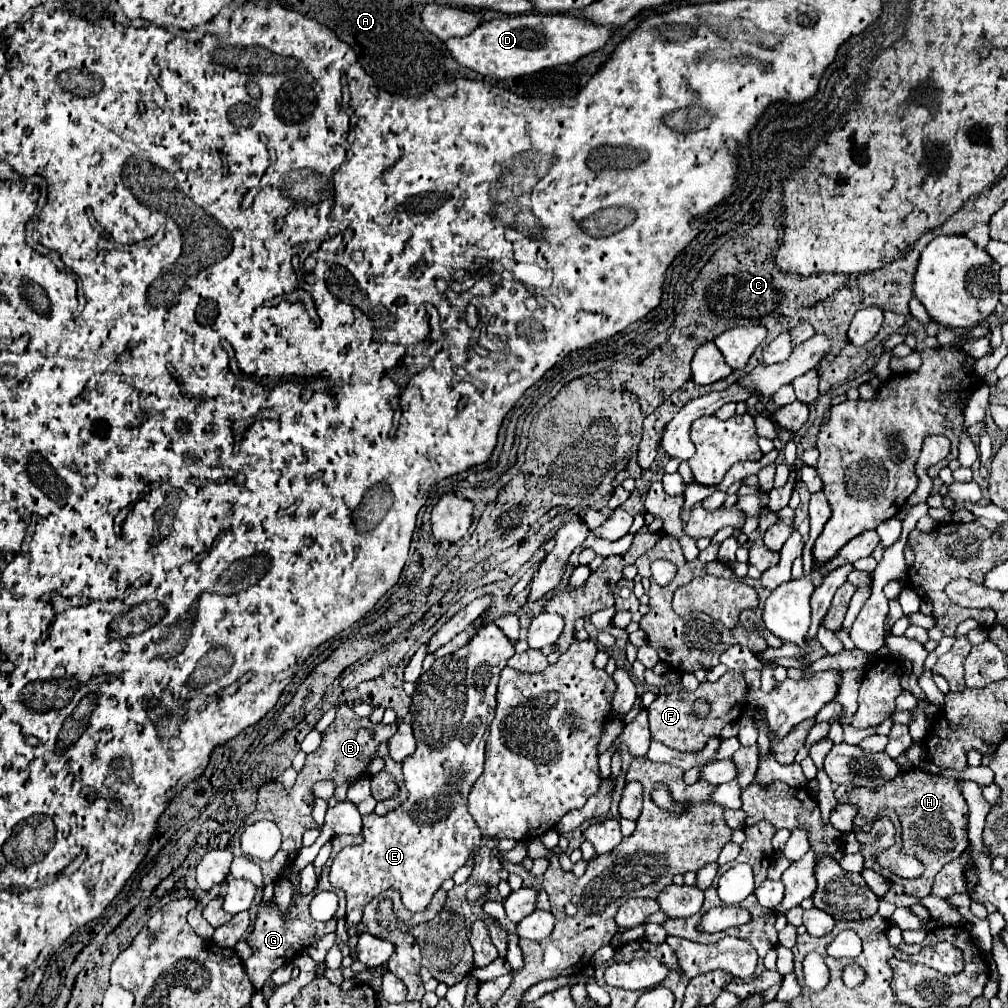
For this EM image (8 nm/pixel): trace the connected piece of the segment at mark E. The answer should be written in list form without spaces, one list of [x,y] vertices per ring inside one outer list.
[[[486,623],[478,633],[458,651],[436,659],[432,669],[420,675],[412,695],[412,729],[416,737],[416,751],[404,759],[404,783],[408,799],[386,815],[364,817],[364,843],[356,847],[344,847],[332,861],[330,883],[346,893],[346,929],[356,927],[362,919],[364,907],[382,891],[396,889],[402,895],[404,907],[410,911],[422,911],[432,895],[440,889],[442,881],[452,879],[472,851],[478,851],[482,835],[478,825],[468,813],[468,793],[474,781],[482,775],[484,767],[484,745],[488,739],[490,723],[496,715],[496,687],[498,675],[506,667],[506,661],[514,655],[514,643],[494,625]]]

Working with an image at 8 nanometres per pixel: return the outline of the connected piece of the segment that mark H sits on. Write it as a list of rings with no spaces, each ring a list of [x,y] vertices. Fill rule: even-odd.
[[[918,767],[910,771],[902,771],[898,777],[890,781],[890,785],[884,785],[884,789],[879,791],[868,791],[865,787],[853,788],[846,793],[848,803],[858,807],[858,815],[854,819],[854,835],[860,843],[864,843],[864,831],[858,825],[864,825],[864,817],[876,817],[882,809],[894,809],[900,817],[902,823],[902,853],[912,855],[924,863],[924,873],[918,879],[902,879],[886,869],[882,869],[876,861],[872,861],[870,855],[866,855],[866,867],[874,869],[876,873],[884,875],[892,883],[900,883],[904,888],[904,893],[918,897],[926,897],[930,893],[934,875],[950,861],[960,857],[964,849],[968,847],[968,803],[964,801],[960,789],[956,787],[954,779],[946,779],[940,775],[926,773]]]

